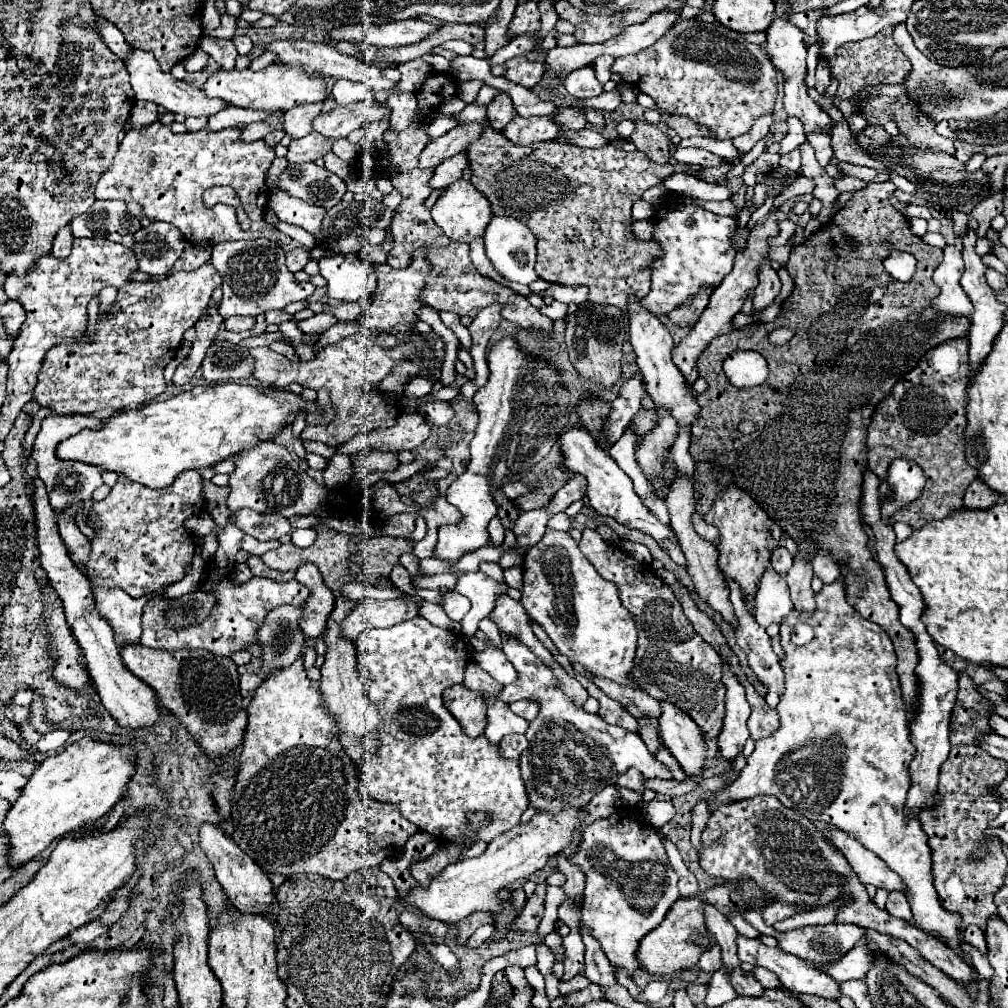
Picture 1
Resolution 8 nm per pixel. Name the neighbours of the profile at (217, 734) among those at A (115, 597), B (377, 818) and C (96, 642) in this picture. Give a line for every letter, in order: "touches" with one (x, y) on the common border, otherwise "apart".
A: touches (130, 645)
B: touches (244, 731)
C: touches (139, 678)

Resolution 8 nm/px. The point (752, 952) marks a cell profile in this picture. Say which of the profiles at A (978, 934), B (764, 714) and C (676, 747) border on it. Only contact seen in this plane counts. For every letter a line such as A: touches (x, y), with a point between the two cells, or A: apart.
A: apart
B: apart
C: apart

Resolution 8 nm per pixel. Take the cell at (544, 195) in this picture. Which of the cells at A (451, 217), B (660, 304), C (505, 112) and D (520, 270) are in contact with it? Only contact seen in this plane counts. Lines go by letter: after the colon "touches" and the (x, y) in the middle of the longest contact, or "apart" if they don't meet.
A: touches (482, 194)
B: touches (650, 267)
C: touches (489, 122)
D: touches (531, 235)

